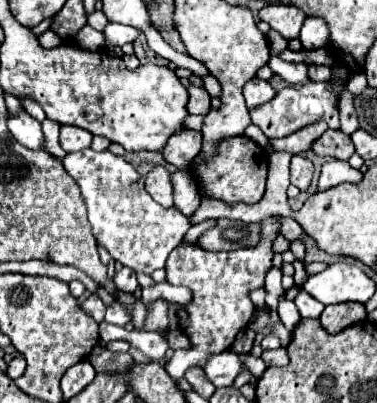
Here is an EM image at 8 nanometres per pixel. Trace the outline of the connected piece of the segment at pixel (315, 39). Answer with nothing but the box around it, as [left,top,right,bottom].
[300,16,328,50]

